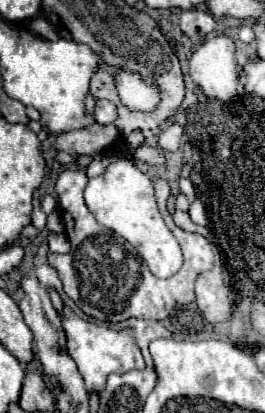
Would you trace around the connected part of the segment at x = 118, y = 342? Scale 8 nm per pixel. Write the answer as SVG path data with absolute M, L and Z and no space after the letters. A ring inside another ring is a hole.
M69 307L63 309L61 321L63 321L63 329L67 333L67 353L71 353L71 357L75 359L77 369L79 369L81 377L85 379L85 387L89 391L97 391L97 393L103 391L103 385L105 385L105 379L109 373L127 373L131 369L145 367L145 361L135 347L131 329L113 331L103 323L91 323L91 321L79 319Z

